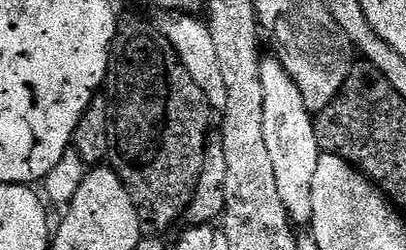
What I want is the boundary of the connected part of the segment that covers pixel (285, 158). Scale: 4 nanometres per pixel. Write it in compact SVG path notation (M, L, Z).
M264 59L260 62L264 96L262 131L266 151L269 152L270 163L273 164L280 202L284 204L289 218L297 226L307 226L312 219L312 180L322 152L316 138L316 122L306 107L302 91L296 86L296 80L284 70L279 60L271 60Z

